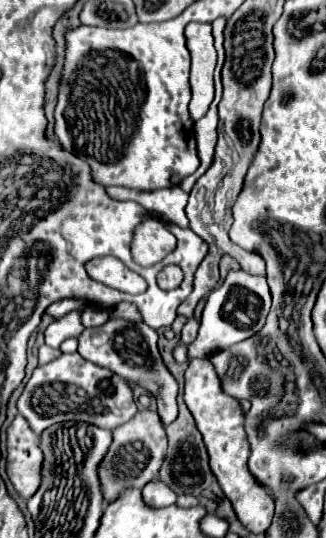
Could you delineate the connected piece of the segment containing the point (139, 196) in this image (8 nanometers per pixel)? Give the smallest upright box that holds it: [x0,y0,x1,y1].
[106,188,188,228]

